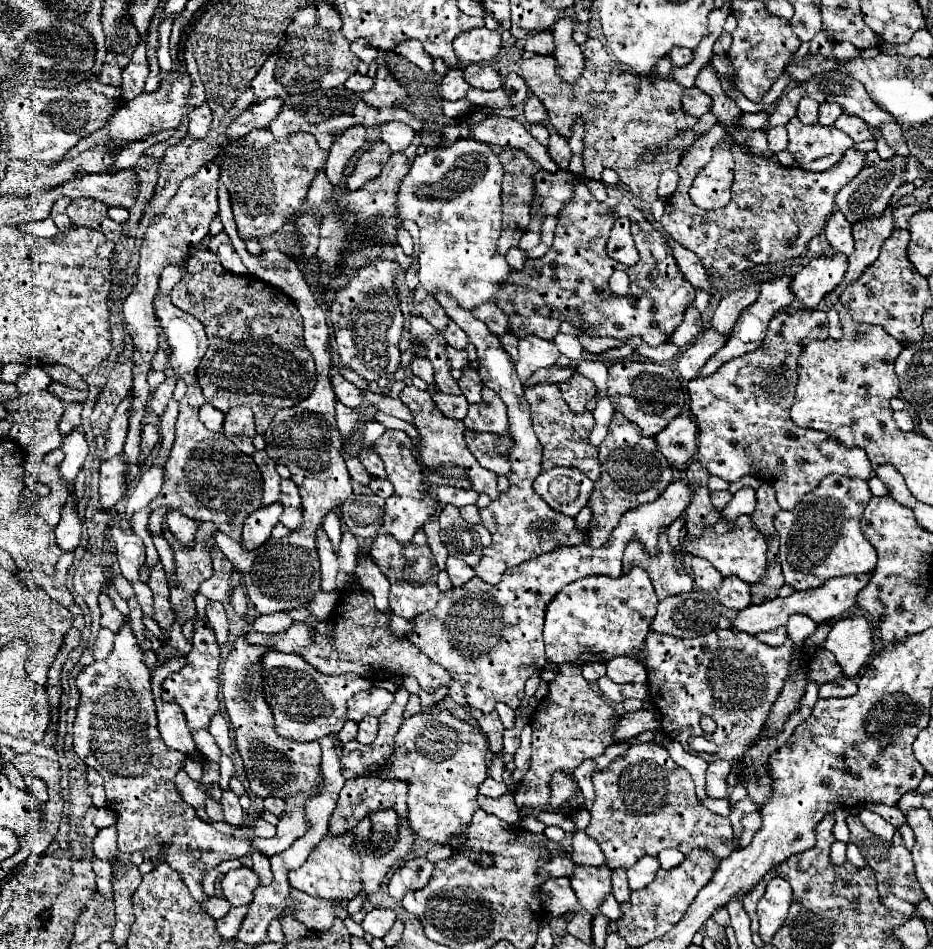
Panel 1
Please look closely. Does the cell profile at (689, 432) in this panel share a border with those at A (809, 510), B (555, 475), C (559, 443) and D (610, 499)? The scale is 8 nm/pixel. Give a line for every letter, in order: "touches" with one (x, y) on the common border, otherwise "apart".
A: apart
B: apart
C: apart
D: touches (661, 452)

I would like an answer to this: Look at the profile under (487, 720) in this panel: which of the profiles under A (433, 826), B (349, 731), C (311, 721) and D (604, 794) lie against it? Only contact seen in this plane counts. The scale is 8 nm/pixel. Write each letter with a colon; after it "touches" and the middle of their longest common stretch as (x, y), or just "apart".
A: touches (487, 742)
B: apart
C: apart
D: apart

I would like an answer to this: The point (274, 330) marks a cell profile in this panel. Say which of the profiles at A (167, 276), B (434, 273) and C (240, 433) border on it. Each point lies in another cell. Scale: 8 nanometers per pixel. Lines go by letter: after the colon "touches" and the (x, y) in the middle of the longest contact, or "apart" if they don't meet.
A: touches (179, 280)
B: apart
C: touches (252, 412)

